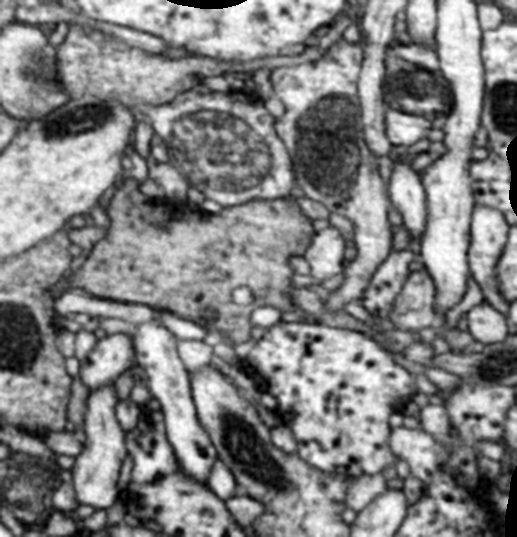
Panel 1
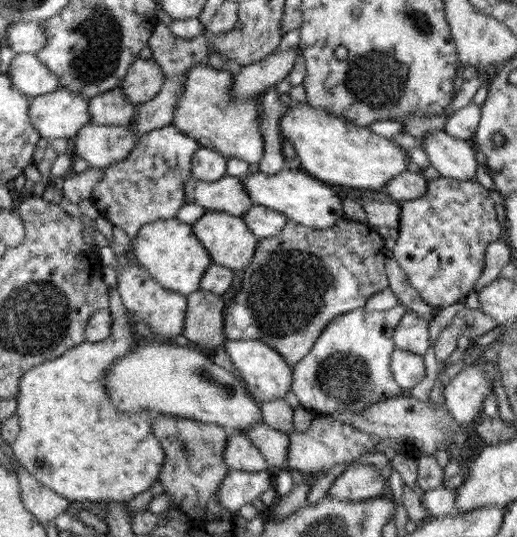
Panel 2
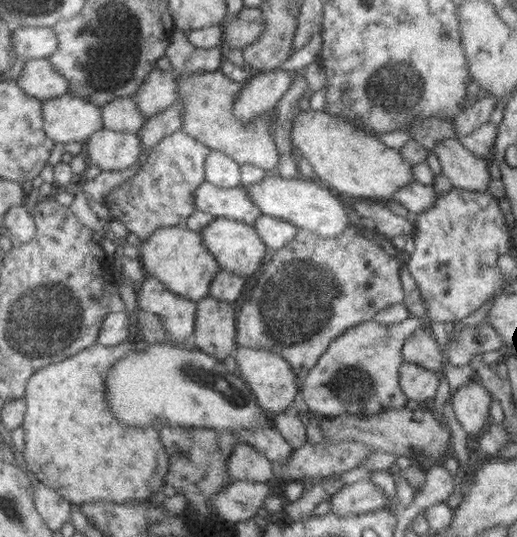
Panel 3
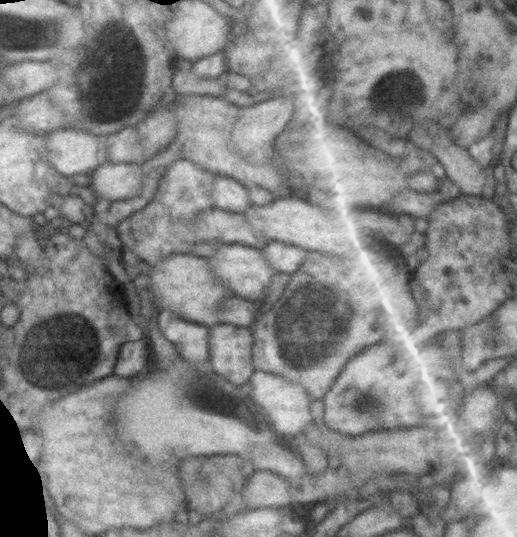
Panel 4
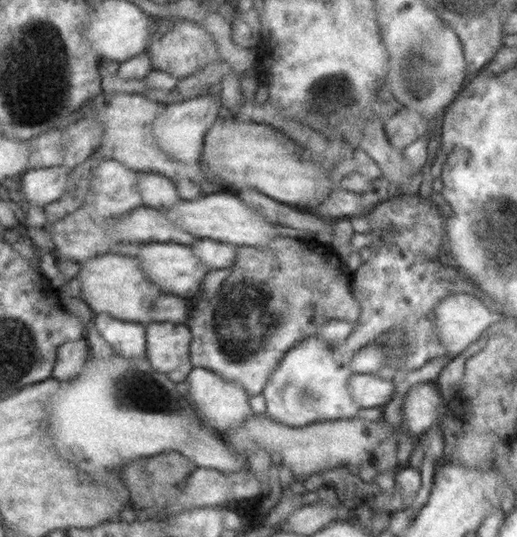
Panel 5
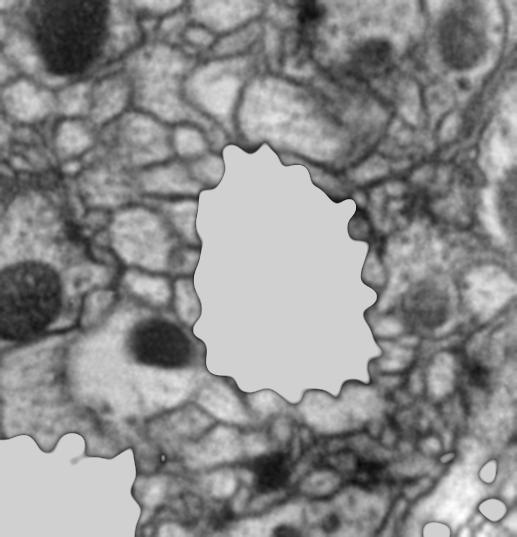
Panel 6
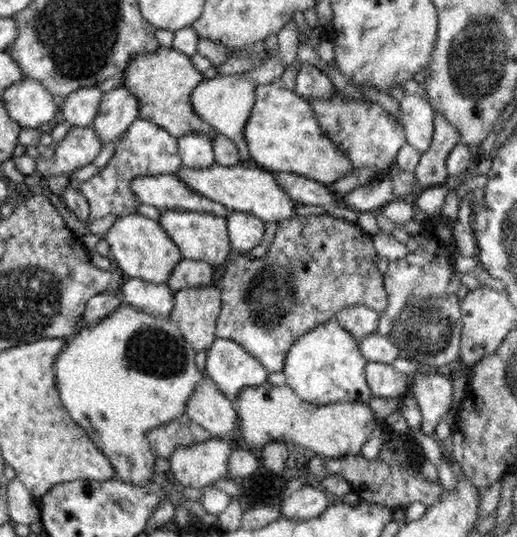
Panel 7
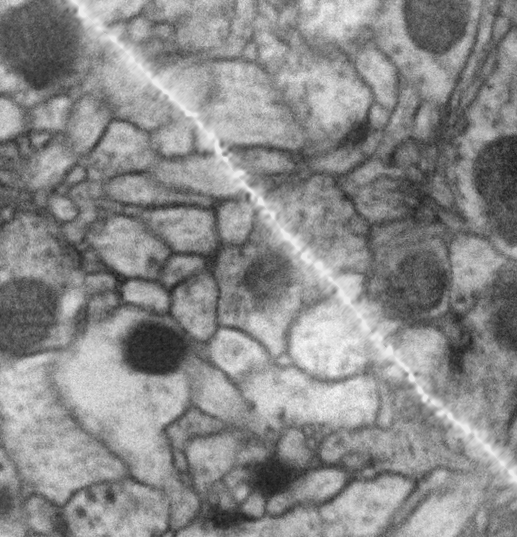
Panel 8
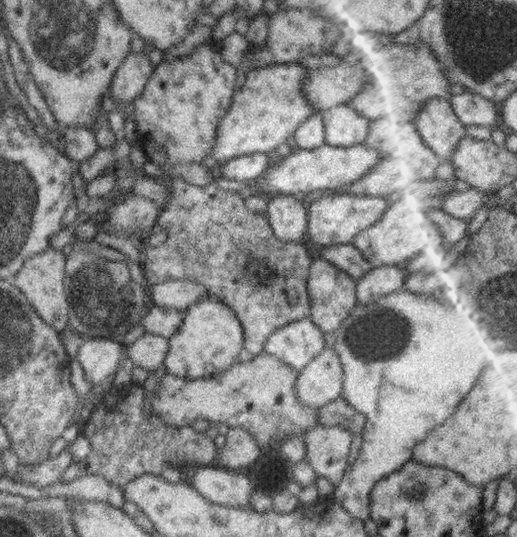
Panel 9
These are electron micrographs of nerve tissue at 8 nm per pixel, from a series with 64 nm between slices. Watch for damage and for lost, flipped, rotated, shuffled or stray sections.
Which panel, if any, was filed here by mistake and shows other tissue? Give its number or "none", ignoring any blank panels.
1

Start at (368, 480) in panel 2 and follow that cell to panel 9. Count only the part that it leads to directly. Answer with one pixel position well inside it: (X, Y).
(226, 489)

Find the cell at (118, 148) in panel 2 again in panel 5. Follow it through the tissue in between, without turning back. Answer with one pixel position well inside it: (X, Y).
(42, 187)

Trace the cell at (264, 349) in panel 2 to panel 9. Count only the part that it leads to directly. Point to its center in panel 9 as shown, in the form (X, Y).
(297, 343)

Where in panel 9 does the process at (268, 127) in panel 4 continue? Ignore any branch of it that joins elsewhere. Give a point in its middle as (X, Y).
(324, 88)

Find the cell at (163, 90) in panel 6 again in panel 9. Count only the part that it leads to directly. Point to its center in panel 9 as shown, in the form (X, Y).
(398, 79)

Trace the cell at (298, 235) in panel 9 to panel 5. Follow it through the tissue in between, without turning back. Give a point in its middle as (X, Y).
(214, 255)

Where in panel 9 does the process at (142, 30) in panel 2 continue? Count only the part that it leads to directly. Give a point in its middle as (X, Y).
(476, 24)

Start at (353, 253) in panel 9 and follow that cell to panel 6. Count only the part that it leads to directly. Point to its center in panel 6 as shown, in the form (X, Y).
(191, 262)

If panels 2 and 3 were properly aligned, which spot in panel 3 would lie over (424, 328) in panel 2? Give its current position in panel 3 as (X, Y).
(438, 341)

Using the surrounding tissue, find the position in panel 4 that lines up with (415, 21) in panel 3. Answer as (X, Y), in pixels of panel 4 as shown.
(416, 29)

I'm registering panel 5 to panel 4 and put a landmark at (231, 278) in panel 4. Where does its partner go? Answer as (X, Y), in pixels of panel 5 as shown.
(167, 276)

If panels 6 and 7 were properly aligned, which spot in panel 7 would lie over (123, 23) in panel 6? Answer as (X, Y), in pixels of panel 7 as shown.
(141, 33)

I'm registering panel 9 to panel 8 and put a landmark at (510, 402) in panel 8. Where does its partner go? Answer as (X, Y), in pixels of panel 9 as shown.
(11, 423)

